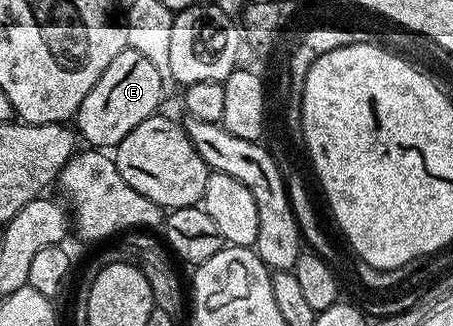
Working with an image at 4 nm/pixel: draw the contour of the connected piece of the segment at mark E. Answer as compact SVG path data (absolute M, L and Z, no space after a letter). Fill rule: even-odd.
M130 49L117 53L109 69L101 73L97 85L89 89L85 101L81 101L79 112L73 123L84 144L95 149L114 149L119 146L141 121L151 118L160 110L159 102L163 99L165 80L156 67L142 53ZM79 126L79 127L78 127ZM83 134L83 135L82 135ZM108 147L108 148L107 148Z

